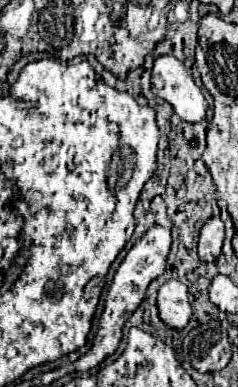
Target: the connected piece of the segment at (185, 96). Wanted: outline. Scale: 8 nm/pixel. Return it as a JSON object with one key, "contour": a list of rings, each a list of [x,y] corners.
{"contour":[[[166,54],[154,60],[152,86],[160,98],[172,104],[174,112],[182,120],[200,122],[206,116],[206,98],[178,58]]]}

